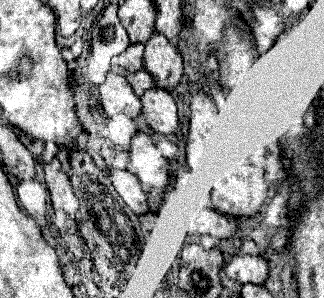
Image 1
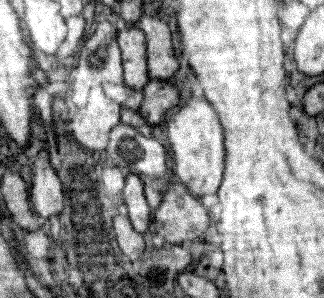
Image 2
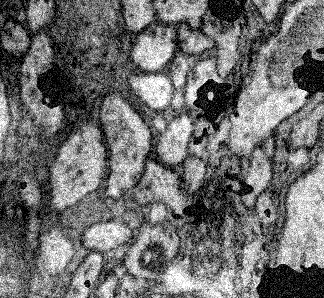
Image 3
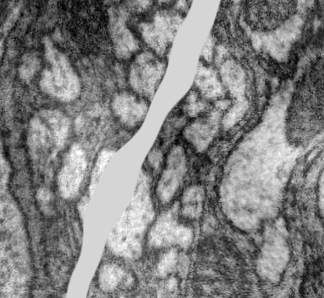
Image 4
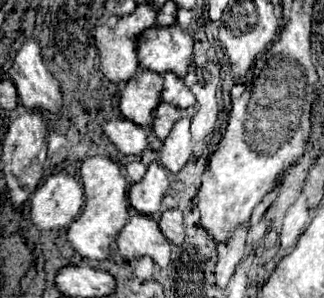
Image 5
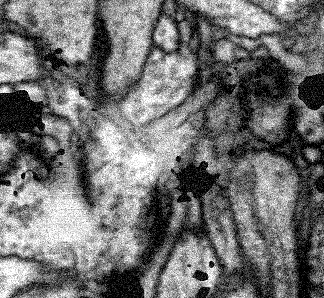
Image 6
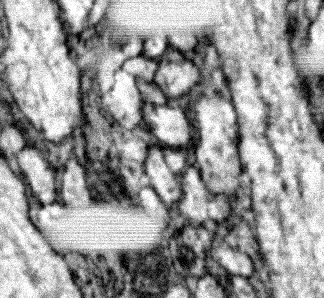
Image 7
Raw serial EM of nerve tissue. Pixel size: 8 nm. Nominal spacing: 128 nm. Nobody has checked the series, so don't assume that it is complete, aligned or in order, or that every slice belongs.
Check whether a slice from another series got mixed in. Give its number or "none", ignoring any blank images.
6

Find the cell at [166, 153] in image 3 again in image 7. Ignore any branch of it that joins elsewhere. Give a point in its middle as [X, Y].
[163, 181]

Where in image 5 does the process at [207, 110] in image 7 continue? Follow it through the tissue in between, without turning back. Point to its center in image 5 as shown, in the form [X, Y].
[104, 186]

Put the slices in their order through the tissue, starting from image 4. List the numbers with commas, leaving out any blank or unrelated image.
4, 5, 3, 1, 7, 2

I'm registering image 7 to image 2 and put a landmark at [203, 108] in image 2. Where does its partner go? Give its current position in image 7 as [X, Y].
[220, 83]

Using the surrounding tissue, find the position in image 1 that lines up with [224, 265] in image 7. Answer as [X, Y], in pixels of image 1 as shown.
[234, 278]

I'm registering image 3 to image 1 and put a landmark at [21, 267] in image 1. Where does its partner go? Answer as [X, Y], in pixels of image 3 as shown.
[310, 241]

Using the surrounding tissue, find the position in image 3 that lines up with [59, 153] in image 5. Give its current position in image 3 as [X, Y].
[77, 101]

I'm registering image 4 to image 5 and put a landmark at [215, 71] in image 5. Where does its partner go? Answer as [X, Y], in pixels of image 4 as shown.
[245, 61]

